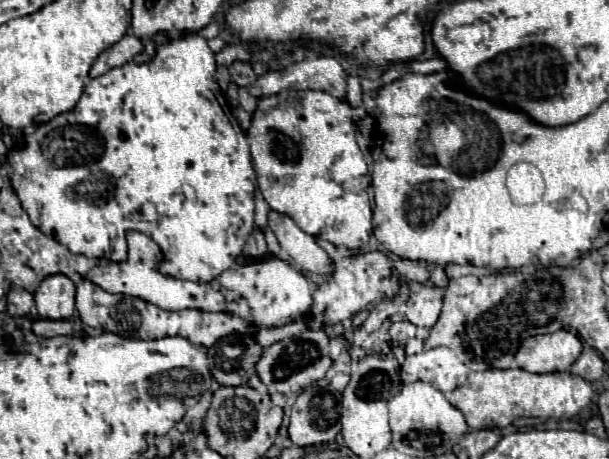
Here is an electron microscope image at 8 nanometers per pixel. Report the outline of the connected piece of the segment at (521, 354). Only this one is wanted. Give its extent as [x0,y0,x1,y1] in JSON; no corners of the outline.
[514,330,582,374]

